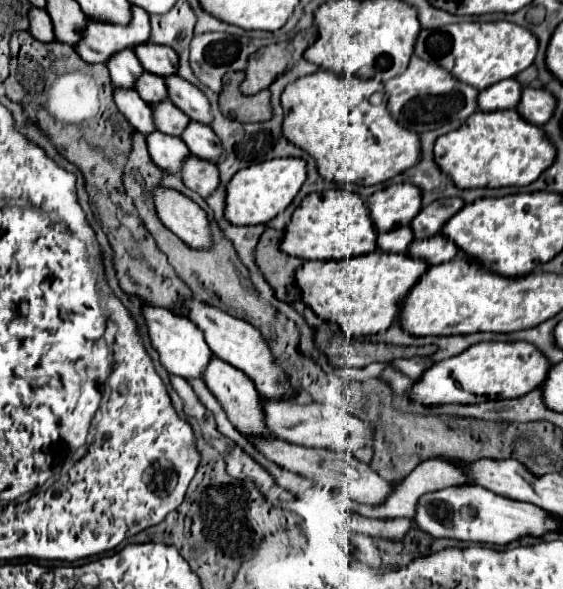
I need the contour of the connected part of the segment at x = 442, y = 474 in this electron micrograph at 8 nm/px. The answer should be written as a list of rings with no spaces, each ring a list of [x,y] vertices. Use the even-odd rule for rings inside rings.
[[[429,459],[425,463],[421,463],[415,471],[411,471],[401,483],[391,485],[393,487],[393,495],[389,495],[389,499],[385,499],[385,503],[381,503],[381,507],[365,507],[363,503],[351,503],[351,509],[357,511],[359,515],[365,517],[409,517],[413,519],[415,513],[415,503],[423,493],[429,491],[439,491],[443,487],[451,487],[451,485],[467,485],[467,477],[463,475],[463,471],[449,461],[443,459]]]

